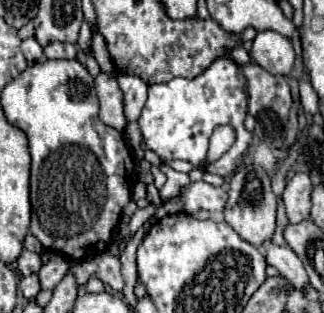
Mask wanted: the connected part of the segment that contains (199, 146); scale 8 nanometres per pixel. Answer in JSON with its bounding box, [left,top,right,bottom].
[138,58,252,178]

